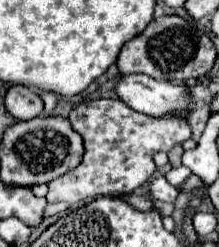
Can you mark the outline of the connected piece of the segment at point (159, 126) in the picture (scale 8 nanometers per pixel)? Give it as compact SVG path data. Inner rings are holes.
M90 100L72 108L72 128L82 136L86 154L78 168L52 180L48 184L48 202L80 204L96 196L118 196L130 194L148 178L152 178L156 166L152 156L156 152L168 152L174 144L190 138L190 124L186 120L158 120L140 114L120 100Z

